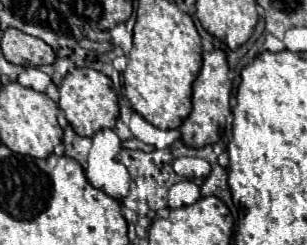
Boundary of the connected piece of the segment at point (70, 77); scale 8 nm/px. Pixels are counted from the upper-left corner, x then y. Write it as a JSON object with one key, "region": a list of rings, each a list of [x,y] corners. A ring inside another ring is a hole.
{"region":[[[75,68],[63,78],[59,86],[59,106],[79,136],[93,136],[97,130],[115,128],[119,118],[117,94],[111,86],[111,80],[93,68]]]}

